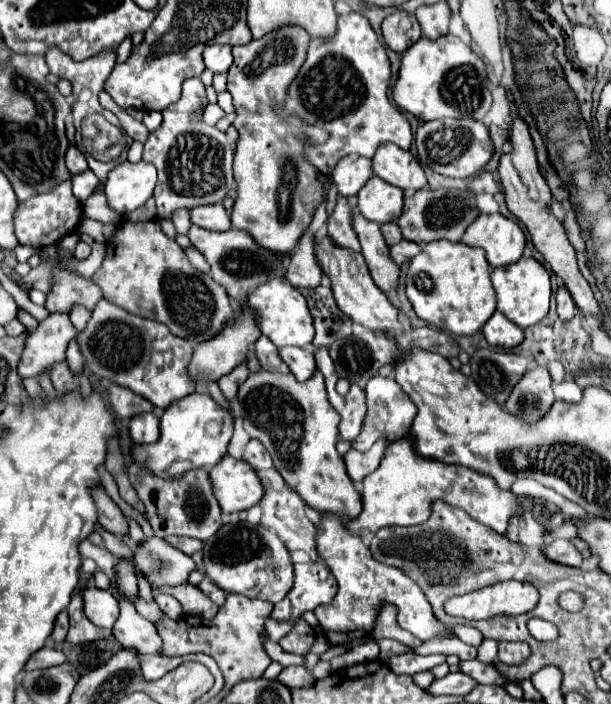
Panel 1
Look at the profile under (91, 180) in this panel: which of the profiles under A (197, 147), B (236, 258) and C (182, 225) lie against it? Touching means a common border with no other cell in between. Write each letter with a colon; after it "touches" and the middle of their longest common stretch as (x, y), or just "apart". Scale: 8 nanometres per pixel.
A: apart
B: apart
C: apart

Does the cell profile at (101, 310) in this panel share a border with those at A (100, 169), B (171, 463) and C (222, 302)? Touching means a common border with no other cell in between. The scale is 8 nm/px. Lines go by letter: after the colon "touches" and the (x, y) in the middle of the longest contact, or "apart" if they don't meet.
A: apart
B: touches (178, 399)
C: touches (149, 319)

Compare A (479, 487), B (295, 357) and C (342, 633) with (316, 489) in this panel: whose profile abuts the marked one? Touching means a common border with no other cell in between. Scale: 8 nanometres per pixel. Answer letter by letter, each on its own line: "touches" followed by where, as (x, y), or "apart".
A: touches (361, 505)
B: touches (302, 381)
C: touches (333, 513)

